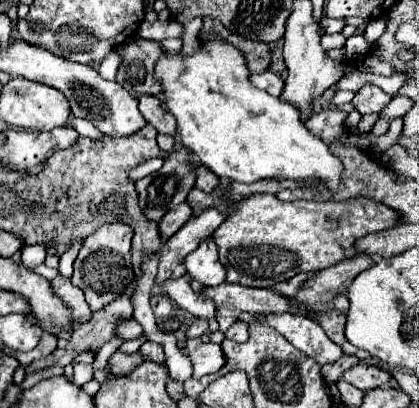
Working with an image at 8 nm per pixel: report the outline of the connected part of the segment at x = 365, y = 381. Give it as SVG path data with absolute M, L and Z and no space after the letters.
M357 364L357 366L349 368L349 370L343 374L343 378L345 378L351 386L367 392L367 390L371 390L371 388L383 388L383 386L387 386L387 382L391 380L391 374L379 370L377 366Z

